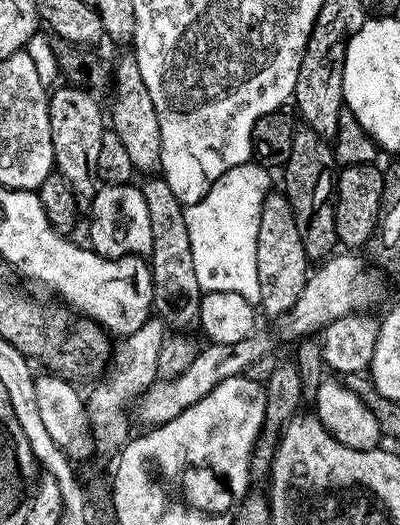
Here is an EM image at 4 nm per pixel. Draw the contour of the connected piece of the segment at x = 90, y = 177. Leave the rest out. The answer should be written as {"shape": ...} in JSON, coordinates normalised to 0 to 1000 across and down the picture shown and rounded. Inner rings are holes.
{"shape":[[[160,164],[125,177],[123,225],[128,269],[145,333],[168,341],[188,371],[188,387],[225,390],[243,364],[243,293],[253,286],[253,263],[263,250],[263,213],[248,208],[250,194],[228,175],[180,164]]]}

